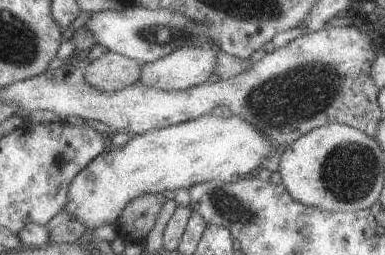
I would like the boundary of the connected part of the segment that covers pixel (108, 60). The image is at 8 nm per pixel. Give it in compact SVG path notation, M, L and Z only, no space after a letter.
M103 52L97 59L81 67L85 81L95 90L110 92L123 89L140 79L140 65L134 59Z

